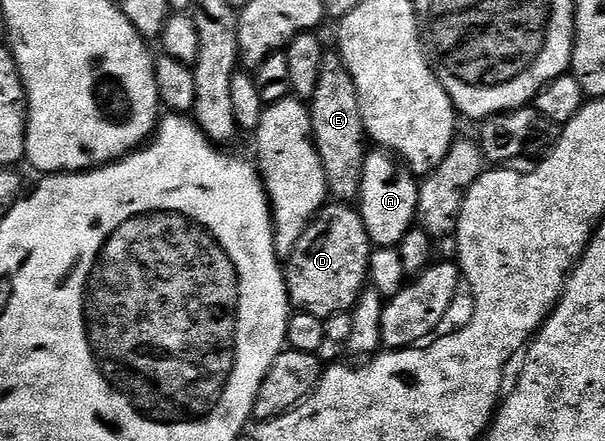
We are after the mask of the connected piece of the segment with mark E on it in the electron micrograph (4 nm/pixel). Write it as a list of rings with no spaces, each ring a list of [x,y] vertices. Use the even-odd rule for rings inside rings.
[[[325,55],[318,90],[310,98],[310,111],[316,149],[322,158],[322,168],[326,170],[328,191],[337,201],[355,201],[364,186],[370,141],[362,118],[362,106],[358,102],[358,86],[354,86],[354,78],[339,55]]]

